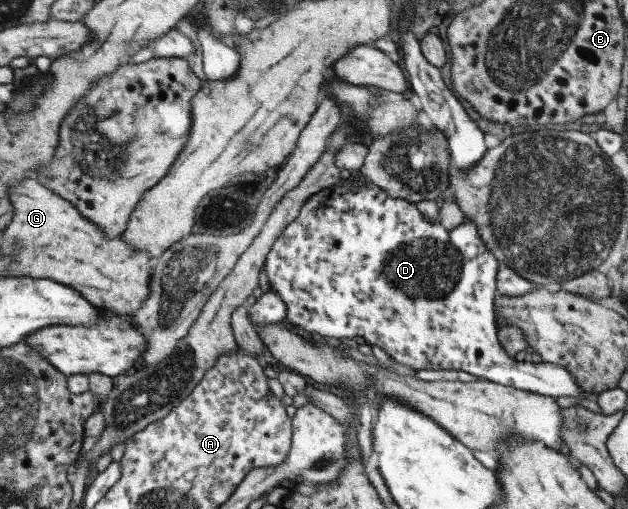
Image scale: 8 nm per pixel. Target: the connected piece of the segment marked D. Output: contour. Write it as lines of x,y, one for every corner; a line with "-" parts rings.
339,179
337,182
318,190
301,205
297,216
278,234
275,242
267,252
265,260
262,262
265,277
269,282
269,289
281,299
285,305
284,322
288,326
297,326
303,332
309,334
318,334
320,337
341,339
341,338
362,338
366,344
377,346
392,360
396,360
403,366
411,366
415,371
418,370
463,370
467,374
479,376
501,386
512,386
517,390
526,390
527,392
536,392
543,396
571,396
571,398
582,398
584,390
577,384
577,381
565,372
563,367
553,363
540,361
532,363
526,359
524,361
515,361
507,356
505,350
497,341
497,330
495,320
494,301
497,296
495,290
495,274
499,265
498,260
492,255
492,252
482,243
479,238
477,227
473,222
464,218
461,224
454,229
444,232
440,223
429,219
416,209
414,203
403,199
391,198
384,190
381,190
373,183
364,183
357,190
352,191
350,185
352,182
348,179

